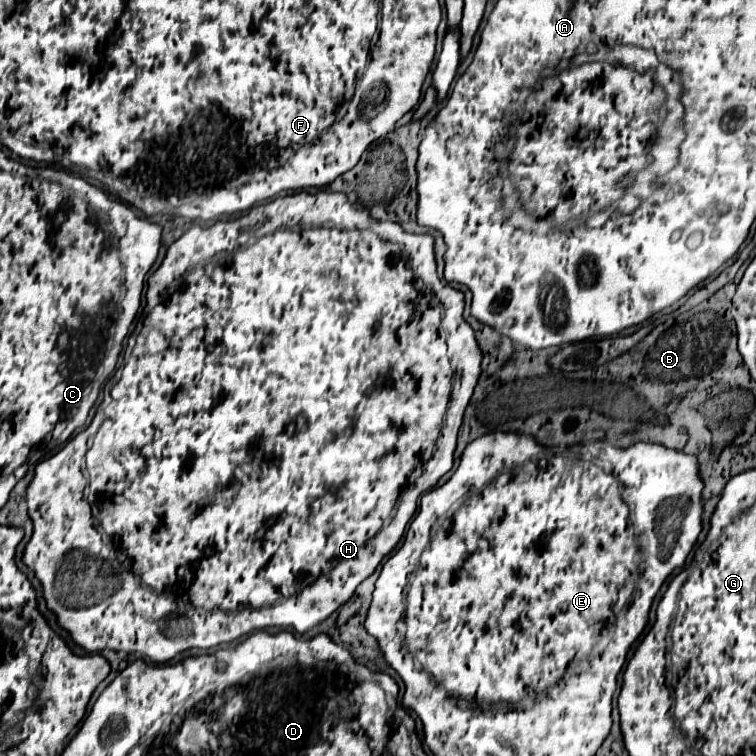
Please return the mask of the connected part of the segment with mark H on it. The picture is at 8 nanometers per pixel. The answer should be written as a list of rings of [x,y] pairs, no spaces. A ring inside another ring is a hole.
[[[320,190],[316,194],[308,194],[308,192],[298,192],[298,194],[290,194],[290,196],[282,196],[276,198],[268,204],[260,204],[258,208],[252,208],[248,214],[244,214],[238,220],[228,220],[228,222],[216,222],[208,228],[202,226],[192,226],[184,236],[180,236],[166,252],[164,262],[160,264],[160,268],[154,272],[154,276],[150,278],[150,288],[160,288],[160,304],[156,304],[144,318],[142,322],[142,330],[138,334],[134,352],[130,356],[130,360],[126,362],[126,366],[122,368],[122,378],[118,380],[118,384],[112,388],[112,402],[110,406],[104,409],[106,421],[100,421],[100,412],[98,409],[91,424],[80,432],[78,436],[74,436],[58,454],[42,460],[36,466],[36,476],[32,480],[32,484],[28,486],[28,514],[34,522],[34,534],[24,550],[24,564],[28,568],[32,568],[36,572],[36,578],[42,582],[44,586],[44,598],[50,610],[54,610],[54,614],[58,616],[58,624],[70,632],[70,636],[74,638],[74,642],[78,646],[82,646],[88,652],[100,652],[100,650],[118,650],[118,652],[136,652],[144,658],[148,658],[150,662],[168,662],[172,660],[176,654],[188,650],[188,648],[214,648],[218,644],[228,644],[248,632],[260,630],[260,628],[270,628],[270,626],[282,626],[288,628],[292,626],[296,632],[306,632],[310,628],[314,628],[316,624],[320,624],[322,620],[326,620],[334,610],[338,610],[356,590],[356,586],[366,580],[376,566],[382,562],[382,558],[386,554],[392,552],[392,548],[400,542],[404,528],[412,516],[412,512],[408,512],[406,516],[396,516],[396,508],[398,502],[404,494],[412,494],[412,490],[416,490],[416,498],[420,494],[424,494],[426,490],[434,488],[436,482],[452,468],[452,458],[454,458],[454,448],[456,448],[456,436],[458,436],[458,428],[462,424],[462,416],[464,410],[470,402],[470,396],[474,392],[476,380],[480,376],[480,362],[482,362],[482,352],[476,344],[474,338],[474,330],[470,328],[470,324],[462,318],[462,310],[464,310],[464,294],[460,290],[454,290],[452,286],[444,284],[438,274],[436,274],[436,260],[434,260],[434,238],[431,235],[410,234],[398,226],[396,222],[380,222],[374,220],[366,209],[357,209],[348,202],[344,192],[328,192],[328,190]],[[448,338],[452,338],[452,356],[448,352]],[[114,458],[120,458],[120,462],[124,460],[124,464],[114,464]],[[88,492],[92,492],[92,496],[96,496],[96,500],[92,502],[88,498]],[[72,552],[82,552],[88,558],[86,560],[94,560],[100,558],[104,560],[104,564],[96,564],[96,570],[92,566],[74,566],[74,562],[68,558],[68,554]]]

